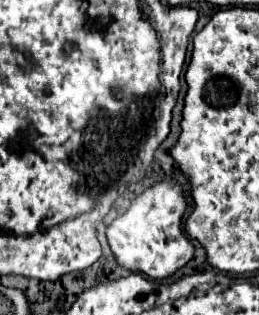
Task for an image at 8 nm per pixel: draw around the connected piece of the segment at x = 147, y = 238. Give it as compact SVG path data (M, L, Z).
M158 182L146 188L106 230L108 244L116 262L130 272L146 274L152 280L164 280L172 276L194 256L194 246L182 232L184 208L186 200L178 184Z

